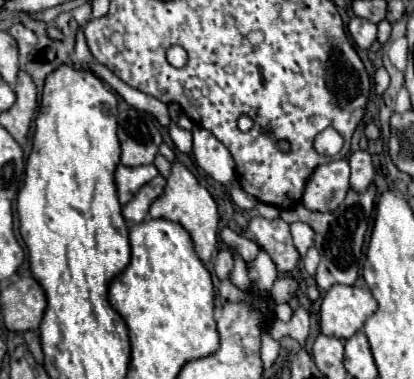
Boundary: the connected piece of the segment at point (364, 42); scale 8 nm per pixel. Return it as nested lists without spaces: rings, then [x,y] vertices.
[[[352,17],[348,23],[348,33],[352,35],[354,43],[360,49],[368,49],[374,41],[376,41],[376,25],[370,23],[368,19],[360,19],[360,17]]]

